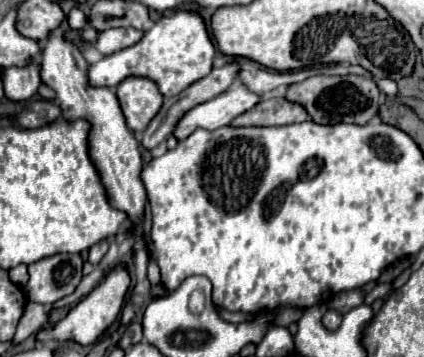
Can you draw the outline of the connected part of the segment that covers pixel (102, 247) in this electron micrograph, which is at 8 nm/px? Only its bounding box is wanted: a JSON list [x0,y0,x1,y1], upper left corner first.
[88,240,109,266]

